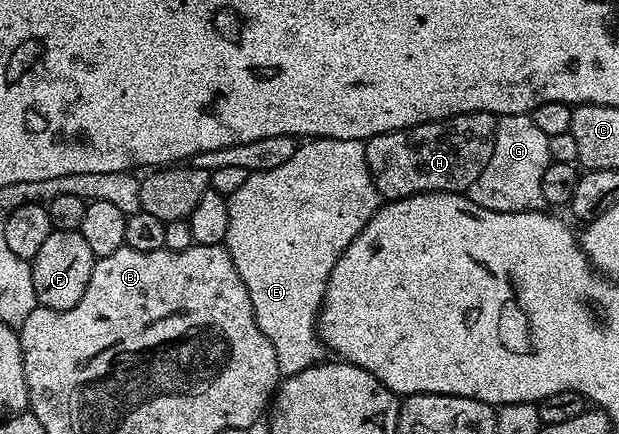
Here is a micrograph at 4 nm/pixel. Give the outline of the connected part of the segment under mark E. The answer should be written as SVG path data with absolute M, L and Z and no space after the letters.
M326 136L310 139L308 142L302 143L295 155L287 162L283 162L283 166L279 166L275 170L251 172L247 182L243 182L243 186L239 186L239 190L235 190L235 194L228 197L228 201L229 225L224 245L229 249L231 262L235 262L235 270L239 270L239 278L243 278L243 286L247 286L247 294L251 294L255 322L259 326L259 330L263 330L263 334L275 350L275 358L281 367L282 377L293 376L296 372L307 370L312 364L316 364L322 359L323 345L317 330L317 318L321 311L321 300L325 297L325 287L331 278L331 270L335 266L335 262L339 262L339 258L347 250L347 246L351 246L351 242L359 234L359 230L363 230L363 226L367 226L369 219L377 213L379 207L379 193L369 173L365 145L360 140L336 140Z

